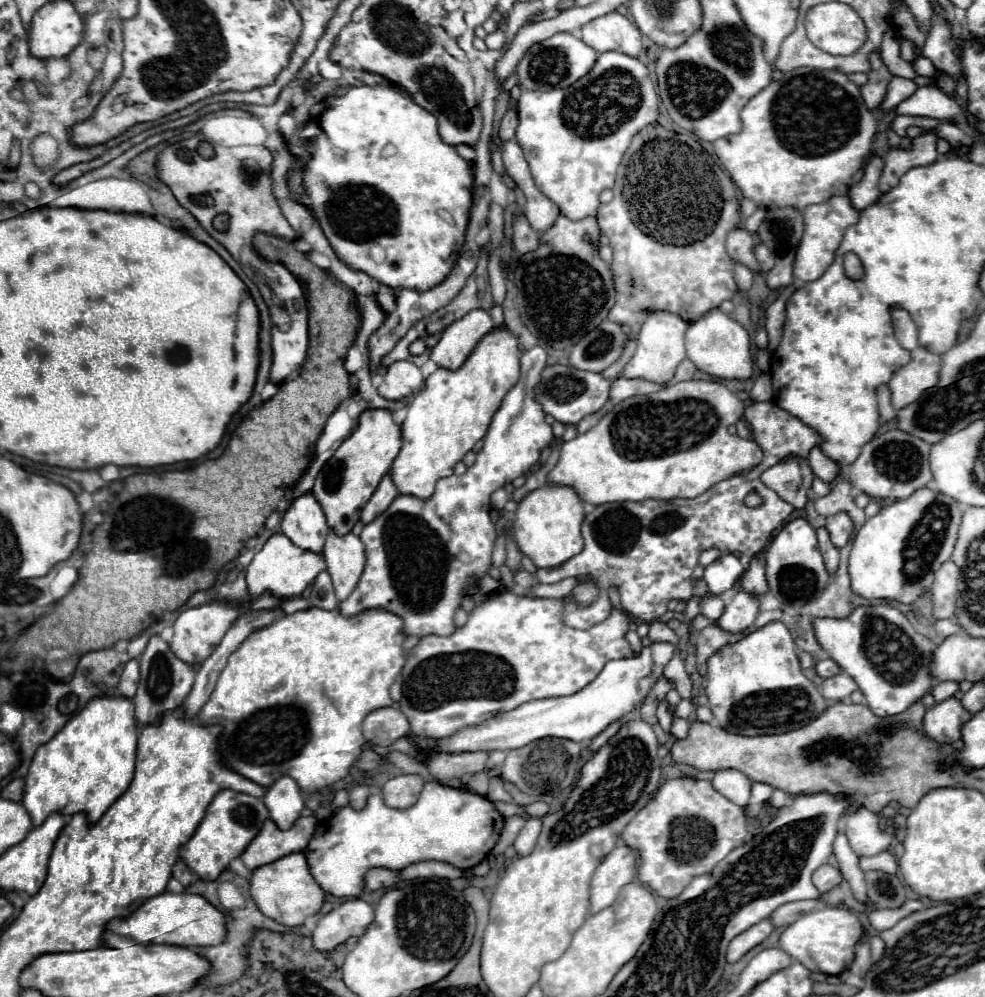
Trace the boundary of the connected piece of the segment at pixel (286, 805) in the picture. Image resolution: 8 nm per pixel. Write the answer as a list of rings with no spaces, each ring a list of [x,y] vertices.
[[[280,777],[276,785],[266,791],[264,805],[270,811],[270,819],[286,831],[300,819],[300,811],[304,809],[300,787],[292,777]]]

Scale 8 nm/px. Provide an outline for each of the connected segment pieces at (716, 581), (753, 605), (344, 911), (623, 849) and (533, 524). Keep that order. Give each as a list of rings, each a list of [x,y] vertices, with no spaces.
[[[724,553],[718,561],[714,561],[712,565],[708,565],[704,569],[702,579],[708,585],[708,593],[720,595],[720,593],[732,589],[742,573],[744,573],[744,567],[742,567],[740,559],[732,553]]]
[[[740,589],[726,605],[716,625],[728,633],[742,633],[754,623],[756,615],[758,615],[758,599]]]
[[[348,899],[340,907],[322,915],[314,933],[312,943],[318,951],[332,951],[350,937],[360,937],[372,923],[374,909],[362,899]]]
[[[628,845],[616,847],[598,865],[590,885],[590,915],[606,909],[616,901],[620,889],[634,879],[636,853]]]
[[[546,485],[530,491],[518,505],[514,515],[514,539],[520,551],[532,559],[538,569],[556,569],[584,549],[580,533],[584,521],[584,505],[570,487]]]

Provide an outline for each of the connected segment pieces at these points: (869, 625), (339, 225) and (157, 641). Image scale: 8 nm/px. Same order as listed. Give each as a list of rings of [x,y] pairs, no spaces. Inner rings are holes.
[[[886,603],[860,607],[844,621],[816,619],[814,633],[824,651],[856,681],[868,707],[878,717],[902,713],[934,687],[930,665],[936,645],[920,635],[896,607]]]
[[[360,85],[360,87],[350,87],[344,95],[328,97],[328,109],[320,117],[320,127],[322,127],[322,135],[318,135],[314,139],[316,153],[312,155],[312,159],[308,161],[308,165],[304,169],[304,187],[312,201],[310,209],[312,209],[314,217],[318,219],[320,227],[324,229],[324,235],[328,237],[330,245],[336,249],[336,255],[342,261],[348,261],[348,265],[352,265],[352,269],[360,269],[360,271],[368,273],[372,279],[376,279],[378,283],[388,285],[392,289],[424,291],[424,289],[432,289],[432,287],[440,285],[440,281],[444,281],[444,277],[448,277],[448,273],[452,271],[454,257],[464,245],[464,233],[466,233],[468,221],[470,221],[474,175],[472,175],[472,165],[466,159],[462,159],[452,145],[448,145],[440,139],[436,117],[432,113],[428,113],[424,107],[416,105],[408,93],[396,89],[394,85],[376,85],[376,87]]]
[[[154,635],[146,647],[146,651],[140,657],[140,681],[138,681],[138,691],[136,697],[132,699],[134,711],[136,711],[136,721],[146,727],[146,725],[158,725],[164,717],[164,711],[176,711],[184,699],[188,697],[192,685],[194,685],[194,669],[180,661],[168,647],[162,637]]]

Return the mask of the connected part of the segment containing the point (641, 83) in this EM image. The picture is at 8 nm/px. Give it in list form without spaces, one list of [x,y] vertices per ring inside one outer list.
[[[608,51],[602,53],[592,69],[592,73],[584,75],[580,81],[566,89],[552,91],[524,91],[518,99],[518,141],[524,149],[524,157],[530,165],[536,187],[552,199],[560,213],[568,219],[584,219],[588,215],[596,215],[600,207],[600,193],[604,189],[612,189],[616,181],[618,165],[632,141],[632,137],[658,121],[658,105],[660,97],[656,91],[656,83],[650,79],[648,67],[630,55]]]

